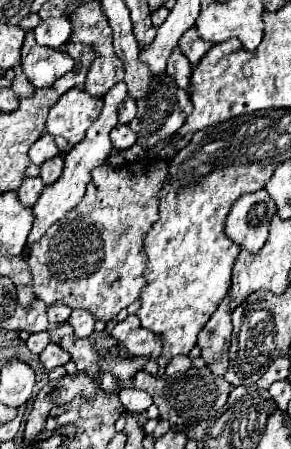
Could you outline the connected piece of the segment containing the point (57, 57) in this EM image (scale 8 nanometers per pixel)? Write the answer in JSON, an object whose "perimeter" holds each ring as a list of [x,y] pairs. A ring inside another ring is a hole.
{"perimeter":[[[26,32],[26,40],[22,46],[22,70],[34,88],[50,88],[72,68],[74,62],[70,54],[38,46],[34,40],[34,32]]]}

